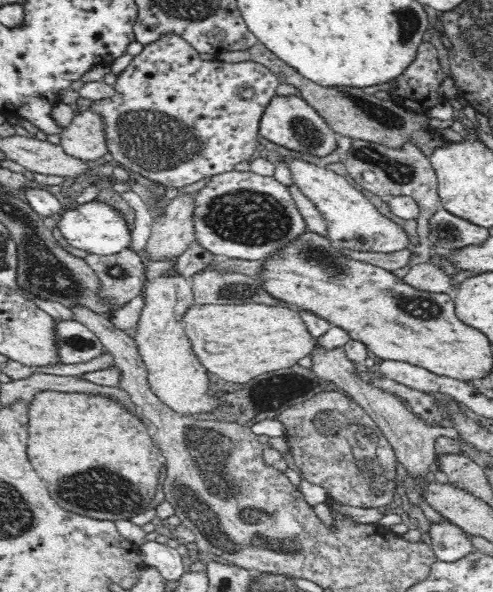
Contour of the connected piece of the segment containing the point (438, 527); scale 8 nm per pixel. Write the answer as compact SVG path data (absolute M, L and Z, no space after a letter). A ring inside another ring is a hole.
M444 517L428 524L428 535L436 558L442 562L456 562L476 550L469 535Z

